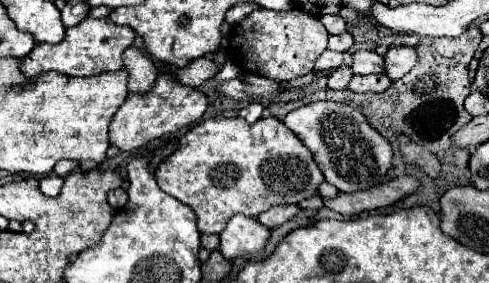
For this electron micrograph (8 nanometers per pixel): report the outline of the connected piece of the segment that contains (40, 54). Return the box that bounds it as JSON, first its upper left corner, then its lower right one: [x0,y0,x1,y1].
[19,17,135,79]

